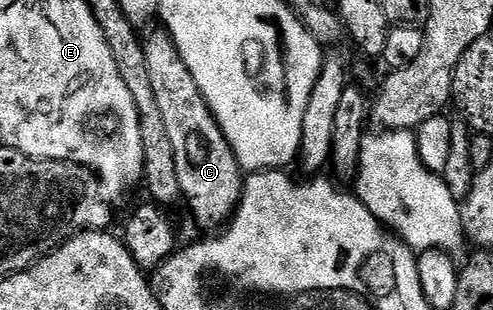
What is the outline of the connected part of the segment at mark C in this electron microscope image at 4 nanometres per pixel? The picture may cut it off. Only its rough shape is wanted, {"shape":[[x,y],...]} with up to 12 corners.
{"shape":[[170,32],[145,40],[185,206],[222,229],[244,172]]}

